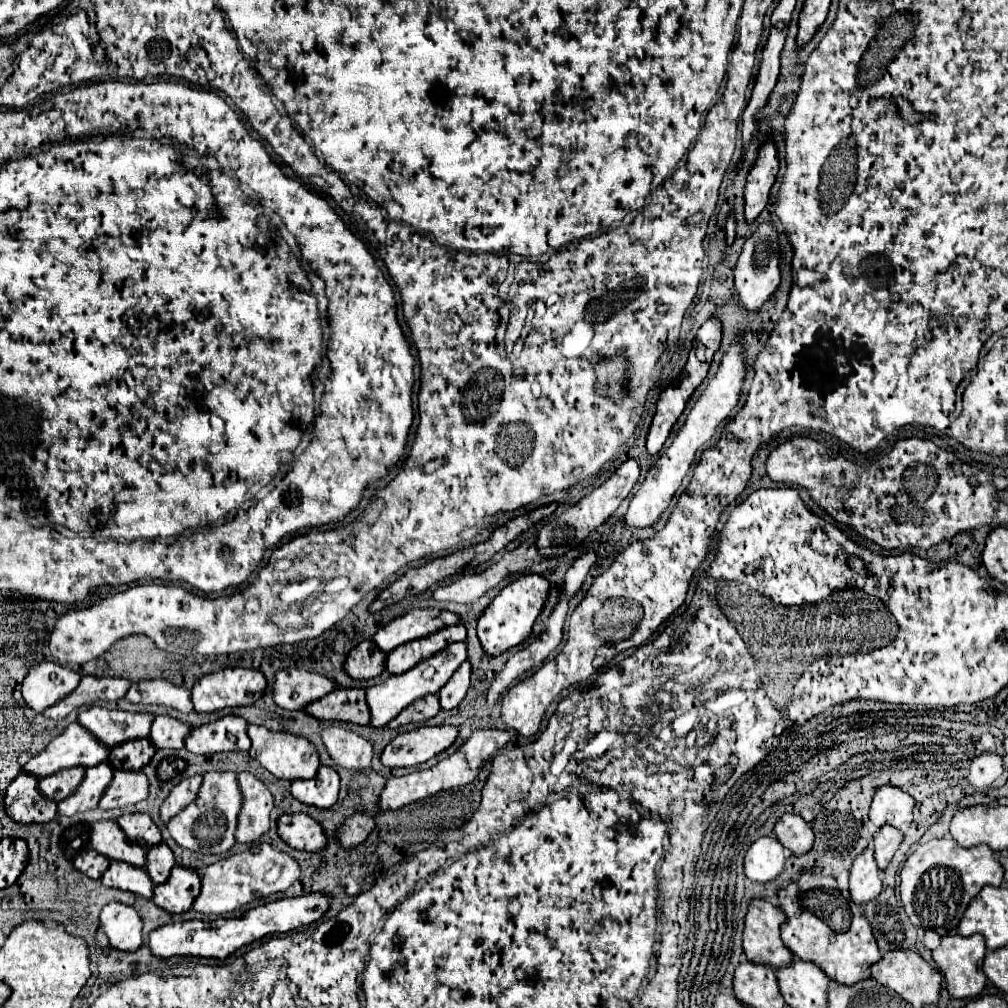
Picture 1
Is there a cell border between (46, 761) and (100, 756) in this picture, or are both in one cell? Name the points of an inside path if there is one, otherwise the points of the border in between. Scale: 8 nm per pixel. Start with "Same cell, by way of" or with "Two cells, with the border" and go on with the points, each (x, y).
Same cell, by way of (71, 745)

